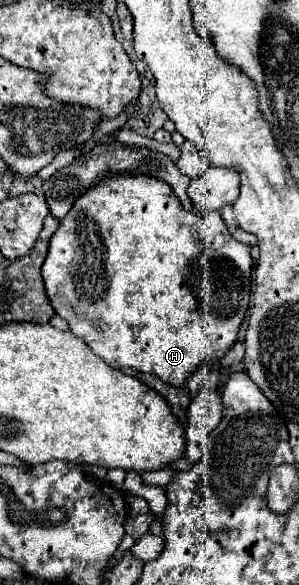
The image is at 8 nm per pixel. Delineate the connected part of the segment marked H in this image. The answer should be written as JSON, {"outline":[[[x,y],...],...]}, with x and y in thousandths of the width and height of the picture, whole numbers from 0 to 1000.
{"outline":[[[378,301],[351,304],[338,315],[304,321],[291,332],[278,332],[231,366],[197,379],[191,397],[171,403],[164,414],[164,431],[144,448],[137,468],[151,482],[151,503],[177,523],[177,530],[224,547],[231,564],[278,578],[318,605],[351,612],[385,629],[452,629],[465,636],[518,639],[545,653],[572,660],[605,660],[619,663],[625,646],[699,612],[739,615],[793,585],[799,574],[799,557],[826,537],[833,526],[833,509],[839,509],[839,462],[846,462],[846,444],[833,434],[833,421],[793,414],[773,407],[753,379],[739,376],[732,362],[692,366],[692,369],[659,369],[652,362],[625,362],[605,345],[585,338],[572,318],[552,311],[532,311],[525,304],[498,301]]]}

